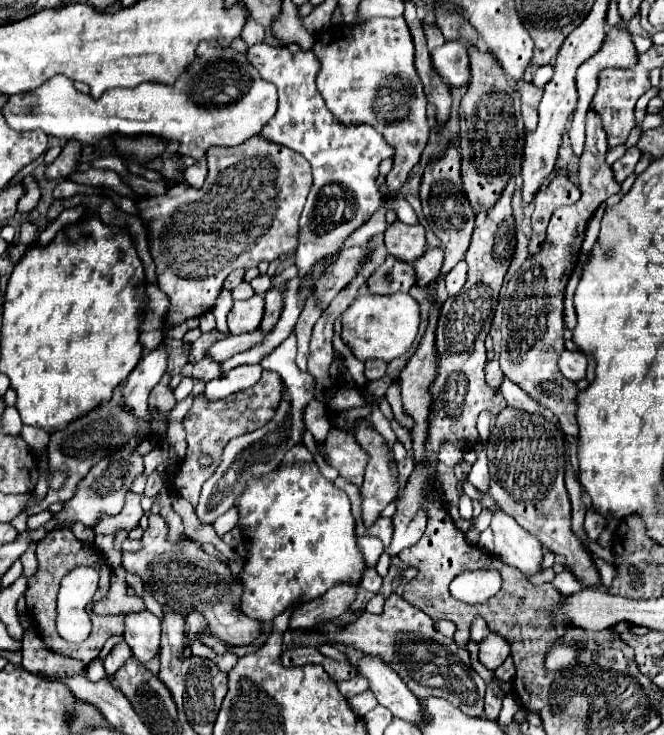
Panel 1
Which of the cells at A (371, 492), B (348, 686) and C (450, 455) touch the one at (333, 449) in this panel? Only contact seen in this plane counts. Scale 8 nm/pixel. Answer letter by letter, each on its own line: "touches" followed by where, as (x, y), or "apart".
A: touches (361, 449)
B: apart
C: apart

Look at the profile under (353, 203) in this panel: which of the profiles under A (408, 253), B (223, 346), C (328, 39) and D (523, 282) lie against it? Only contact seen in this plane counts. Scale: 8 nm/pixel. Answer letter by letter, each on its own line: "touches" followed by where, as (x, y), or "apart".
A: touches (407, 223)
B: touches (244, 350)
C: touches (342, 121)
D: apart

